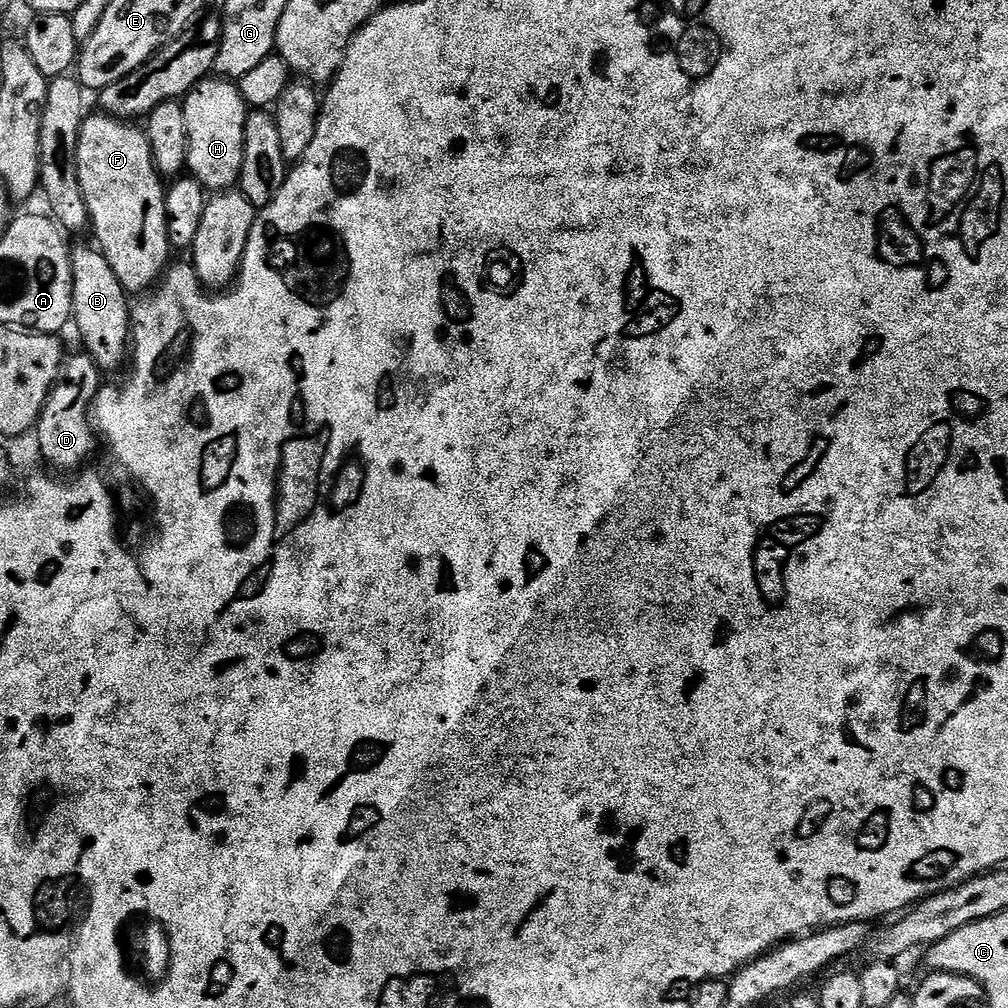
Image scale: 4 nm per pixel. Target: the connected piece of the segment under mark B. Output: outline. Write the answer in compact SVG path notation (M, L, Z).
M99 247L71 249L72 254L72 320L80 331L83 351L95 360L101 370L120 368L130 356L132 314L130 296L122 282L110 270L110 262Z

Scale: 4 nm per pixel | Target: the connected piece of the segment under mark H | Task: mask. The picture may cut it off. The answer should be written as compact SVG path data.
M227 78L200 81L183 97L188 127L187 171L205 190L228 190L240 179L244 157L244 127L250 111L239 87Z

